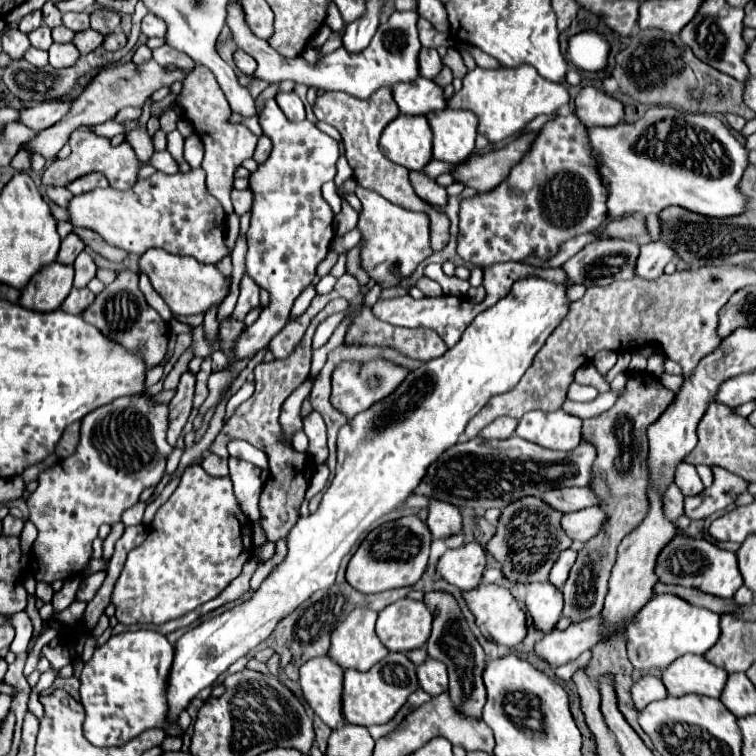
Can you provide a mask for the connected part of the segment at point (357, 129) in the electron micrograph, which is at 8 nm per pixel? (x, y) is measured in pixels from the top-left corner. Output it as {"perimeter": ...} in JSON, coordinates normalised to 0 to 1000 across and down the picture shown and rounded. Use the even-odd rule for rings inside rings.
{"perimeter":[[[501,118],[488,131],[472,131],[459,123],[427,123],[419,128],[419,134],[414,139],[414,149],[422,160],[440,165],[451,176],[451,184],[456,192],[456,208],[467,224],[470,239],[478,247],[507,258],[509,263],[515,263],[517,269],[522,269],[528,274],[536,274],[544,279],[560,279],[567,284],[567,290],[570,290],[570,327],[573,327],[573,332],[583,332],[594,319],[591,284],[586,279],[570,276],[562,266],[552,263],[546,245],[541,242],[541,234],[538,234],[541,226],[536,221],[522,218],[520,213],[509,210],[509,205],[501,200],[501,181],[504,181],[507,171],[522,157],[522,152],[528,152],[528,142],[517,126],[517,118]]]}

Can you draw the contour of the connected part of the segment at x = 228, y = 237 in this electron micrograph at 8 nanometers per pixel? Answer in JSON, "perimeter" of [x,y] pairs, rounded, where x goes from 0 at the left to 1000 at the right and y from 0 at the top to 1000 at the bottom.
{"perimeter":[[[308,282],[303,290],[300,290],[300,303],[298,303],[298,321],[303,329],[311,327],[311,319],[316,313],[316,287]]]}

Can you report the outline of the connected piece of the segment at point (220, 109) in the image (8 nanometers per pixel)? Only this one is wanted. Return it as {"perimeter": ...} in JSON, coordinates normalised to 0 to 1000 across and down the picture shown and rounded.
{"perimeter":[[[261,86],[242,107],[242,120],[237,126],[237,139],[245,142],[247,157],[258,165],[261,179],[269,184],[271,192],[271,210],[269,210],[269,224],[274,229],[274,247],[276,255],[292,266],[298,284],[308,282],[306,274],[306,247],[308,247],[308,226],[316,221],[327,208],[335,205],[337,192],[340,192],[340,179],[332,176],[321,165],[306,165],[303,163],[303,136],[298,131],[298,123],[292,115],[287,115],[287,107],[282,97],[274,89]]]}

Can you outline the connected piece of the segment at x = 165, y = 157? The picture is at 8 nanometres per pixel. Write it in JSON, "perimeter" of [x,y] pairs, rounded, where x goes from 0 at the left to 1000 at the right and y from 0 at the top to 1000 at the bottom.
{"perimeter":[[[213,200],[213,202],[202,202],[200,208],[200,218],[208,224],[208,226],[216,226],[216,229],[234,229],[237,226],[237,216],[224,205],[224,200]]]}

